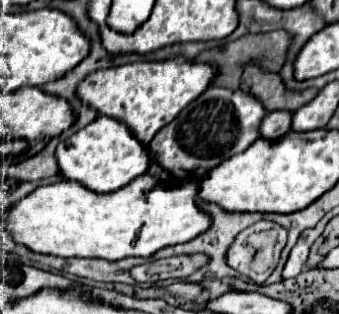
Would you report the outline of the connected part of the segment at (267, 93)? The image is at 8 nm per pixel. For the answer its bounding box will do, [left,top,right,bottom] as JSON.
[241,66,319,112]

